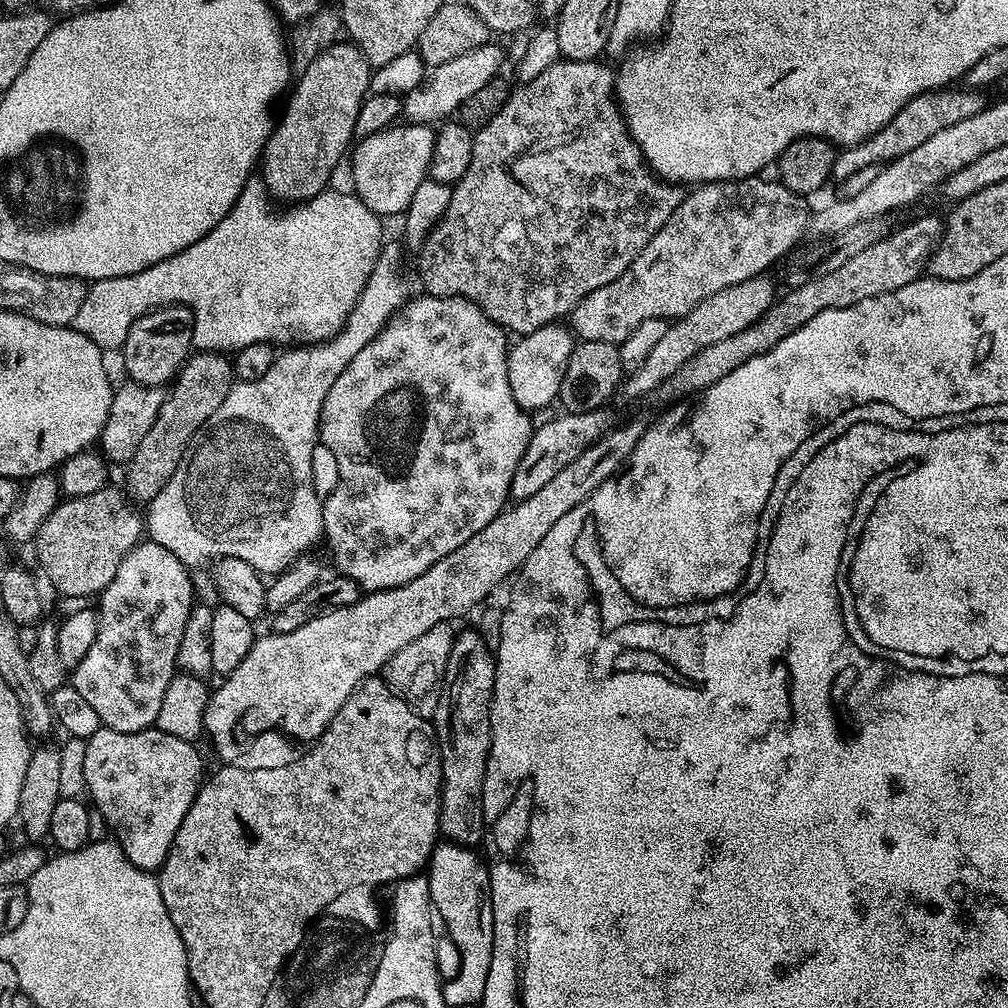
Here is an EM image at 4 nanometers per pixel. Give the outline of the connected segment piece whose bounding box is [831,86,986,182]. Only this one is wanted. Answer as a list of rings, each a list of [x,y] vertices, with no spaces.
[[[949,86],[943,90],[924,92],[921,96],[916,96],[910,102],[906,102],[906,106],[902,106],[902,110],[898,110],[898,114],[894,114],[894,118],[886,122],[886,126],[882,126],[882,130],[878,130],[862,142],[847,145],[835,157],[831,179],[839,182],[850,178],[850,174],[858,174],[858,170],[866,170],[866,166],[880,166],[889,160],[902,158],[902,154],[910,154],[914,146],[922,146],[926,138],[934,138],[938,130],[946,130],[946,126],[955,126],[986,107],[983,91],[956,87],[960,86]]]

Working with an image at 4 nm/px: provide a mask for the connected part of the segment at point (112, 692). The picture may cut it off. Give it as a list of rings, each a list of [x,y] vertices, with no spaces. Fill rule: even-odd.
[[[141,542],[122,558],[114,582],[99,593],[100,633],[86,658],[71,669],[70,688],[86,698],[105,728],[140,732],[153,727],[166,686],[177,675],[178,646],[194,607],[192,580],[178,557],[162,546]]]

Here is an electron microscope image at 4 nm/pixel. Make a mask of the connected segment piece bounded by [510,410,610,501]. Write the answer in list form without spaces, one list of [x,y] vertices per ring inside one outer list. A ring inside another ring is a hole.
[[[597,410],[595,412],[574,412],[571,414],[560,414],[557,420],[548,420],[544,425],[537,427],[532,433],[530,442],[518,462],[518,470],[514,470],[514,478],[510,489],[510,496],[513,501],[530,498],[537,490],[542,490],[558,470],[570,466],[582,450],[586,450],[599,440],[605,432],[609,431],[607,411]]]

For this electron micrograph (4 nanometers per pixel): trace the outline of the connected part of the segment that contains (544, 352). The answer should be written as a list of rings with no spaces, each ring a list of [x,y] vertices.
[[[563,323],[547,324],[530,334],[520,336],[508,350],[508,382],[514,402],[529,414],[557,399],[566,362],[574,347],[574,336]]]

